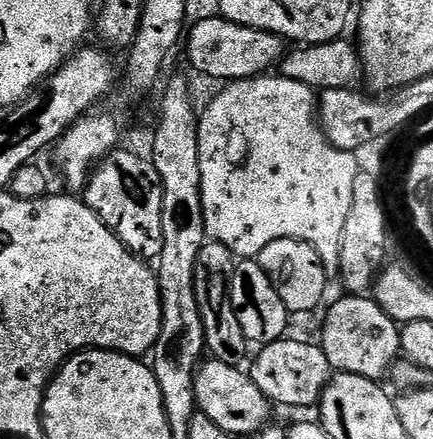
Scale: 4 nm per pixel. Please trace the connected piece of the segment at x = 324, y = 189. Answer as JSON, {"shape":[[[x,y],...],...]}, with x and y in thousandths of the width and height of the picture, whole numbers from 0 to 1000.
{"shape":[[[603,171],[598,175],[575,175],[568,185],[538,185],[520,191],[517,203],[490,232],[483,235],[473,248],[460,260],[457,273],[462,287],[457,289],[457,353],[462,355],[462,433],[467,435],[467,481],[471,483],[471,528],[480,549],[499,549],[506,558],[520,558],[547,588],[554,590],[591,590],[598,588],[600,574],[610,569],[624,554],[633,554],[642,544],[688,544],[702,549],[716,563],[725,563],[725,572],[734,572],[739,597],[748,604],[748,615],[760,636],[776,636],[785,631],[785,574],[790,572],[792,519],[799,515],[801,492],[808,490],[811,467],[818,462],[818,403],[836,387],[834,371],[822,369],[827,362],[822,349],[801,349],[781,335],[771,335],[758,323],[758,312],[746,298],[741,278],[734,273],[734,221],[723,203],[707,198],[707,189],[688,189],[679,180],[654,171]]]}

